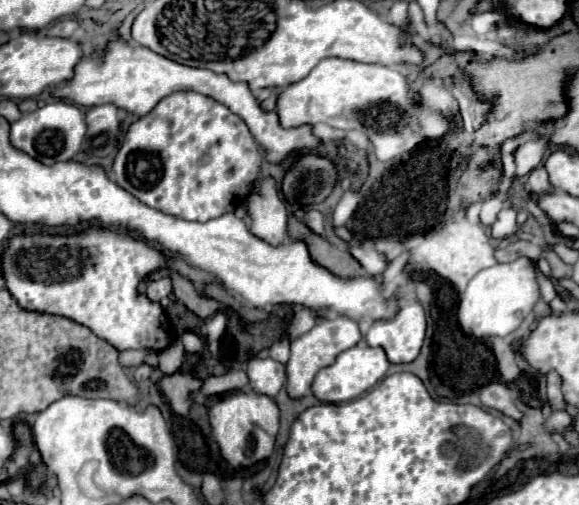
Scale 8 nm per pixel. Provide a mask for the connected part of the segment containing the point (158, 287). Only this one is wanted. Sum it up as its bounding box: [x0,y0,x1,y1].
[145,278,171,302]

